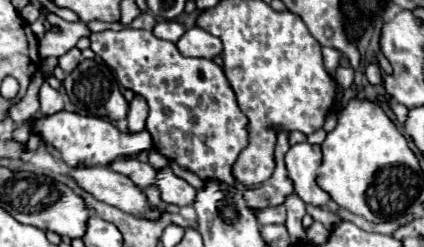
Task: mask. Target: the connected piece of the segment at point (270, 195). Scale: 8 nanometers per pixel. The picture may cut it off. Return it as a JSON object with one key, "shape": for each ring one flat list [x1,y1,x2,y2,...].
{"shape":[[132,27,92,33,90,41,90,49,116,71,120,85,148,101,150,115,146,119,146,131,152,135,152,145,160,155,196,173,202,181,226,183,244,197,250,209,282,205,294,193,294,183,284,165,284,155,290,149,288,131,278,131,276,135,276,173,272,175,272,187,260,187,256,191,244,191,244,187,240,187,240,191,236,189,232,163,238,159,240,151,248,147,248,119,240,111,222,67,212,59,182,57,172,41,158,39,152,31]]}

